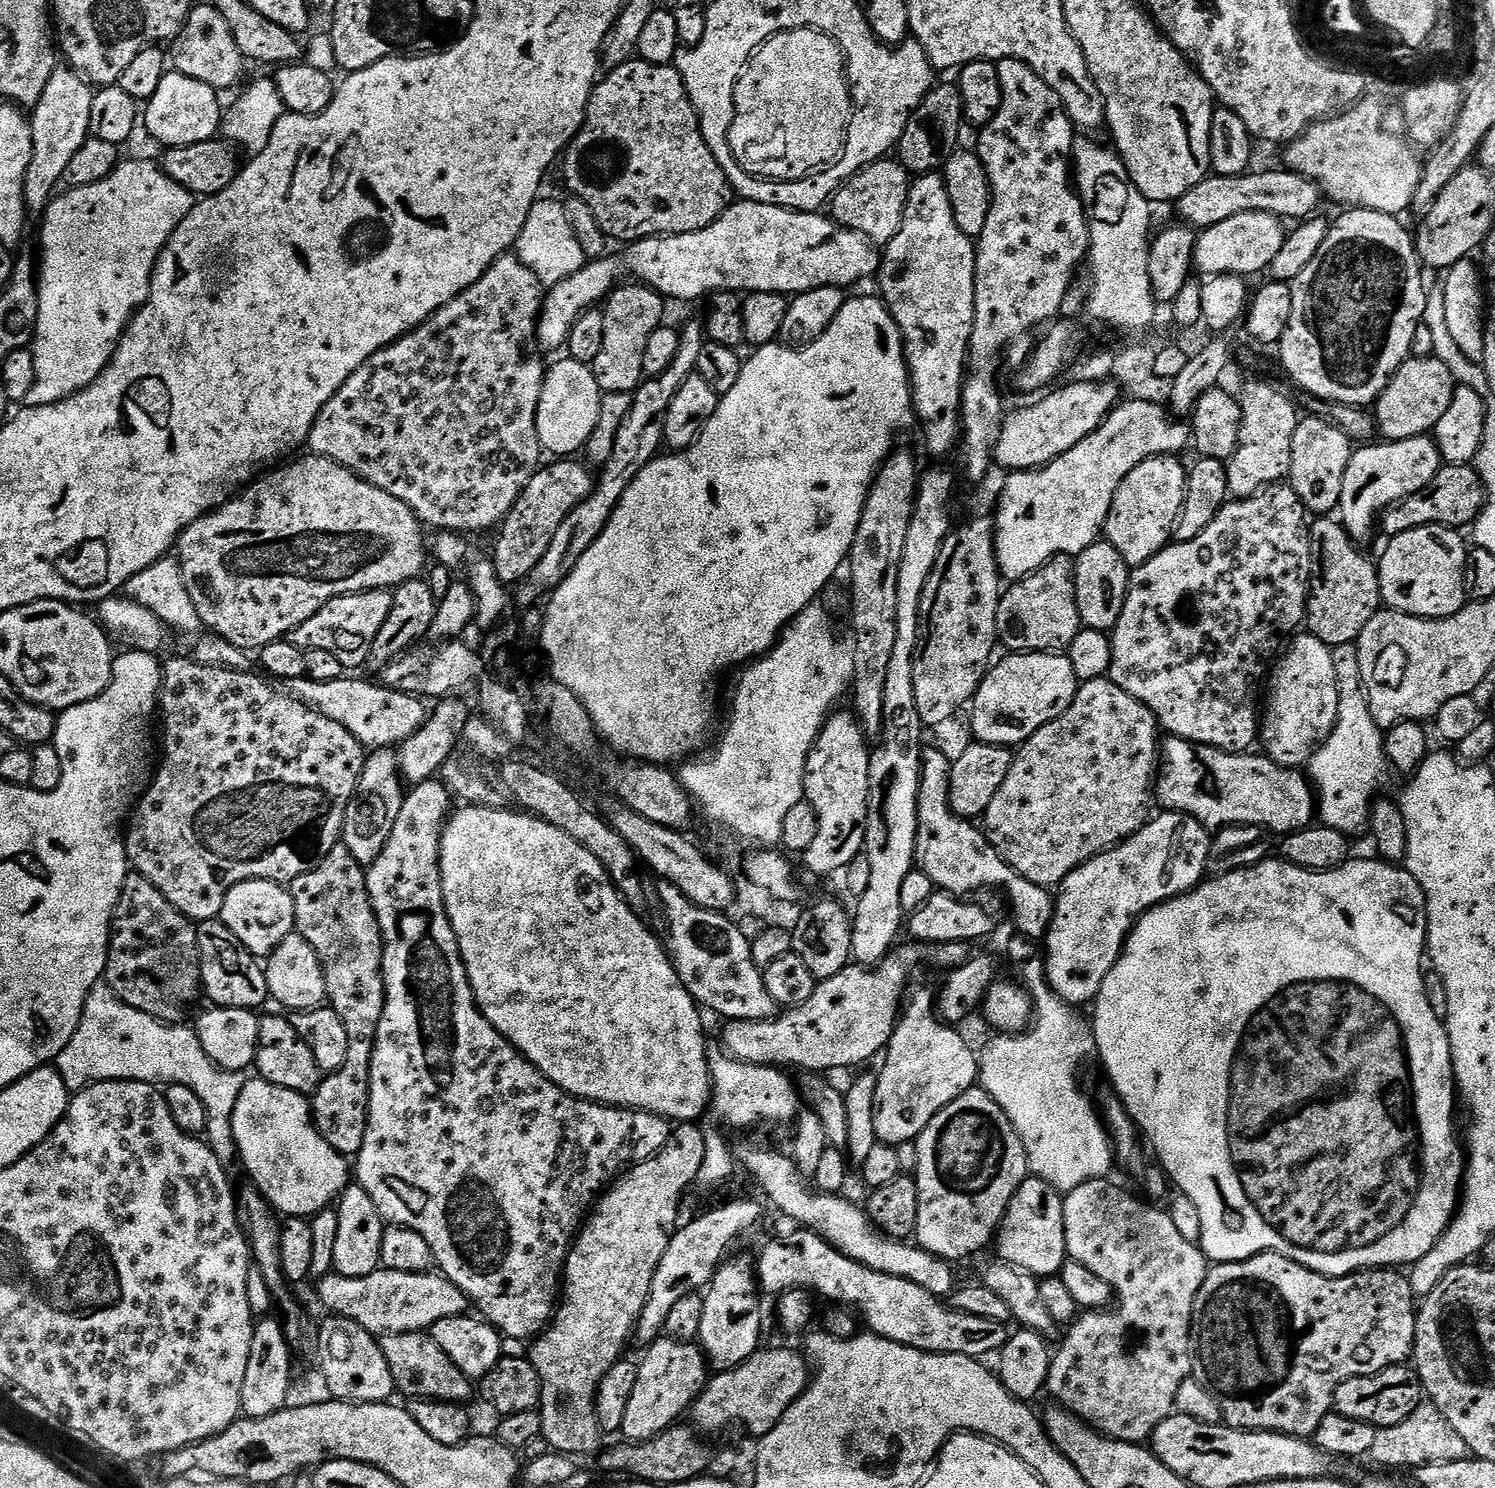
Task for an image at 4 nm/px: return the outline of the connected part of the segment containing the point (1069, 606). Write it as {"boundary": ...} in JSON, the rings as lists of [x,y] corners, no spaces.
{"boundary":[[[1056,556],[1025,580],[1015,581],[1003,593],[998,606],[996,634],[1012,654],[1022,652],[1067,653],[1082,627],[1076,601],[1076,574],[1071,556]]]}

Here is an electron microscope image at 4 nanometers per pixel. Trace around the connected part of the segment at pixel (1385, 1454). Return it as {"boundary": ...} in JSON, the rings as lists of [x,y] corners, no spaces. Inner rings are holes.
{"boundary":[[[1421,1402],[1410,1414],[1410,1418],[1402,1418],[1398,1426],[1386,1426],[1379,1429],[1374,1438],[1374,1446],[1368,1451],[1370,1460],[1380,1470],[1396,1470],[1392,1468],[1409,1468],[1415,1470],[1434,1462],[1458,1462],[1469,1459],[1470,1453],[1466,1442],[1454,1431],[1454,1426],[1442,1418],[1442,1410],[1431,1402]]]}

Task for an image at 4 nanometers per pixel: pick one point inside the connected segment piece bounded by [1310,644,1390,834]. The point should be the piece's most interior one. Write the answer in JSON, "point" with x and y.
{"point":[1347,769]}

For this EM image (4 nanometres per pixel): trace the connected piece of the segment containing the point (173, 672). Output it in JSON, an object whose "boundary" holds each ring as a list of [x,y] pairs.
{"boundary":[[[191,658],[165,659],[162,671],[164,677],[160,683],[158,708],[162,716],[164,712],[164,761],[161,764],[159,761],[148,791],[140,797],[127,821],[128,862],[131,871],[158,886],[158,890],[162,890],[162,898],[166,898],[166,902],[170,902],[170,906],[174,906],[174,910],[181,912],[188,920],[214,920],[222,910],[224,895],[236,884],[247,880],[273,880],[275,884],[291,885],[294,878],[314,870],[314,866],[318,866],[318,862],[322,862],[322,858],[326,858],[326,854],[330,854],[330,850],[341,843],[346,806],[350,806],[352,795],[360,781],[366,749],[342,722],[336,722],[334,718],[328,718],[326,714],[314,710],[309,704],[303,704],[297,696],[277,686],[271,679],[263,675],[255,676],[255,671],[239,672],[229,668],[202,666]]]}

